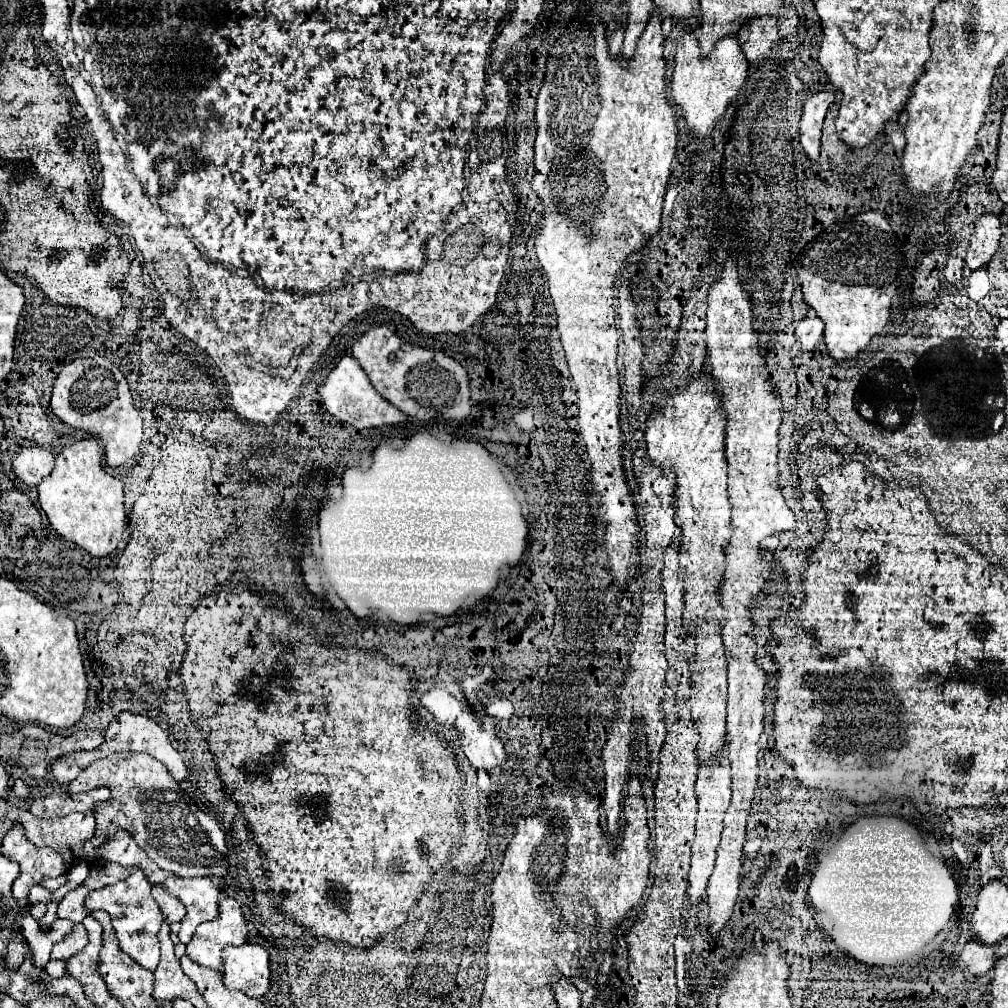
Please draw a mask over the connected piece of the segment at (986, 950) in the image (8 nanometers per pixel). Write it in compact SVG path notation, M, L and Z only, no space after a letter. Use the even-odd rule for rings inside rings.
M975 940L967 942L958 957L959 964L965 970L973 970L973 974L989 974L995 960L995 946L985 946Z

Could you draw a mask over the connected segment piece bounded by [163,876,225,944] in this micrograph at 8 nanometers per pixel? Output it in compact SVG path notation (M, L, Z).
M167 878L163 886L177 896L185 908L187 914L181 920L181 930L179 930L179 940L183 944L189 944L195 928L201 922L209 922L217 918L219 914L219 894L225 890L219 884L213 884L209 878Z

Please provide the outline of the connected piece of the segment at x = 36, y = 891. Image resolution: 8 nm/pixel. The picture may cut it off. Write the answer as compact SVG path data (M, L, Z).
M33 886L31 892L29 892L29 904L35 904L35 902L49 902L53 898L53 894L41 886Z

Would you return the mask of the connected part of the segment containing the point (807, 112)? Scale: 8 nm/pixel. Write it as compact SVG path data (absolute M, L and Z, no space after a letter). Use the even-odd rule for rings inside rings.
M819 92L819 94L813 94L811 98L807 98L803 104L803 116L801 116L799 132L801 132L801 146L811 160L819 158L821 124L823 124L825 112L833 100L835 100L833 92Z

